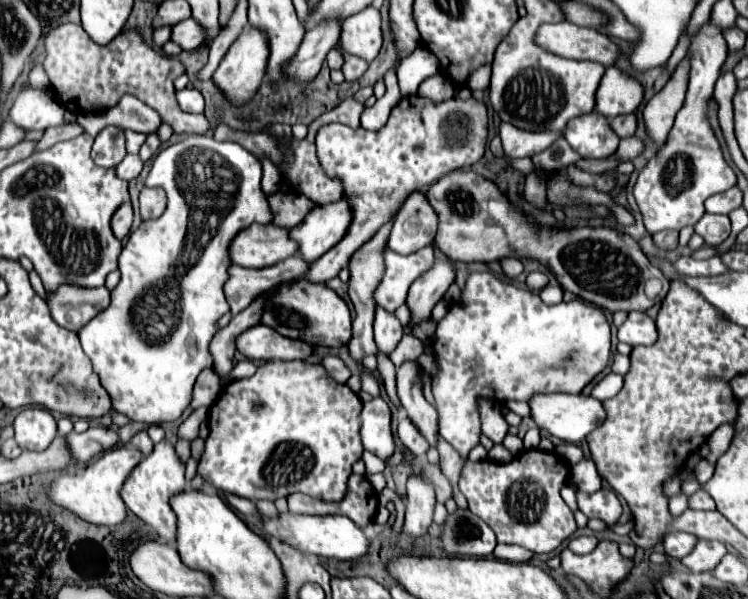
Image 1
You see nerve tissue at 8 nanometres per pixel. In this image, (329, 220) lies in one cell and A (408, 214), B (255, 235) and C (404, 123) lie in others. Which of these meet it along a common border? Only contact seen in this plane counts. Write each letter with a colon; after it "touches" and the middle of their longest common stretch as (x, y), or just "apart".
A: apart
B: touches (296, 241)
C: touches (347, 230)

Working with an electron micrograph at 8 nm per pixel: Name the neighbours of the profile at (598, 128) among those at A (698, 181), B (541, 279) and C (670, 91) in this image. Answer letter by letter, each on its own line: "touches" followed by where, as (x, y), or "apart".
A: apart
B: apart
C: apart

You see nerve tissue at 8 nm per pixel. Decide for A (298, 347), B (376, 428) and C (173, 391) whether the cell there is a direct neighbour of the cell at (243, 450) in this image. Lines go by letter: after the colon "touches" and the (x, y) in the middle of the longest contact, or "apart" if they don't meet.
A: touches (281, 360)
B: touches (360, 426)
C: apart

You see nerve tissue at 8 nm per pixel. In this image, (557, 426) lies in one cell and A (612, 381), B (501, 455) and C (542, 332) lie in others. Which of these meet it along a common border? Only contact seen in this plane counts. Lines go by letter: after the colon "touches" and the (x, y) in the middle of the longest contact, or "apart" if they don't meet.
A: touches (595, 398)
B: apart
C: touches (554, 392)

